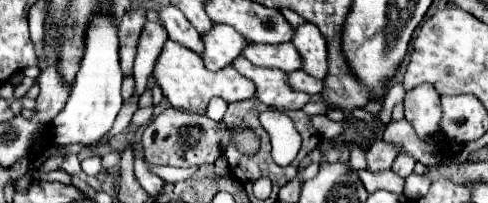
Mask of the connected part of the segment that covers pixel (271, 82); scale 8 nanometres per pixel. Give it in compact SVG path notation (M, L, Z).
M237 56L231 66L251 82L255 82L255 98L259 98L269 108L299 110L309 102L309 94L295 92L285 82L285 72L277 68L253 66L247 58Z

